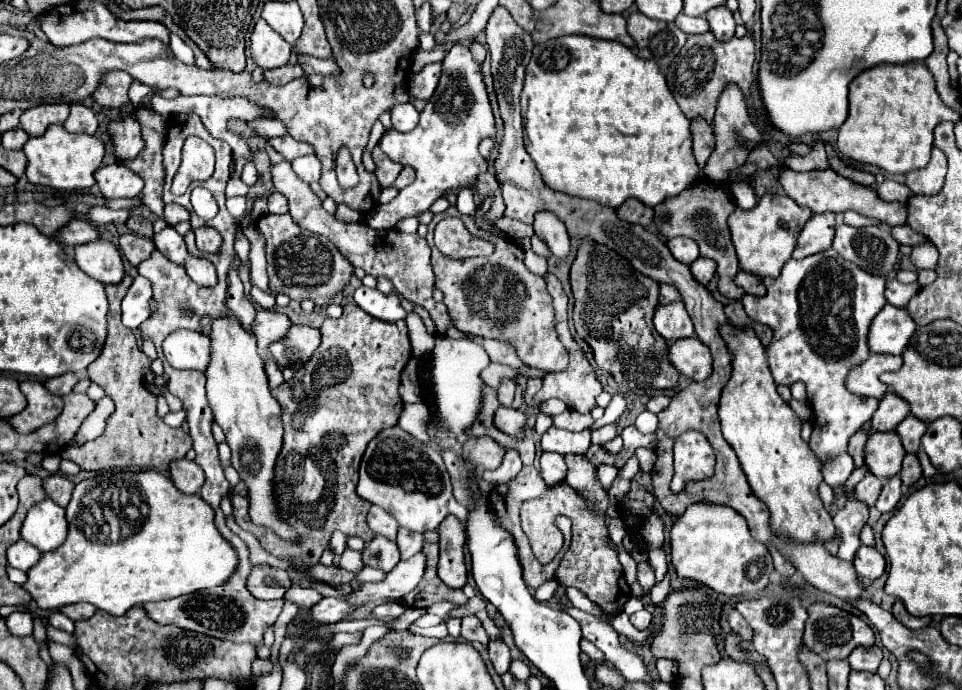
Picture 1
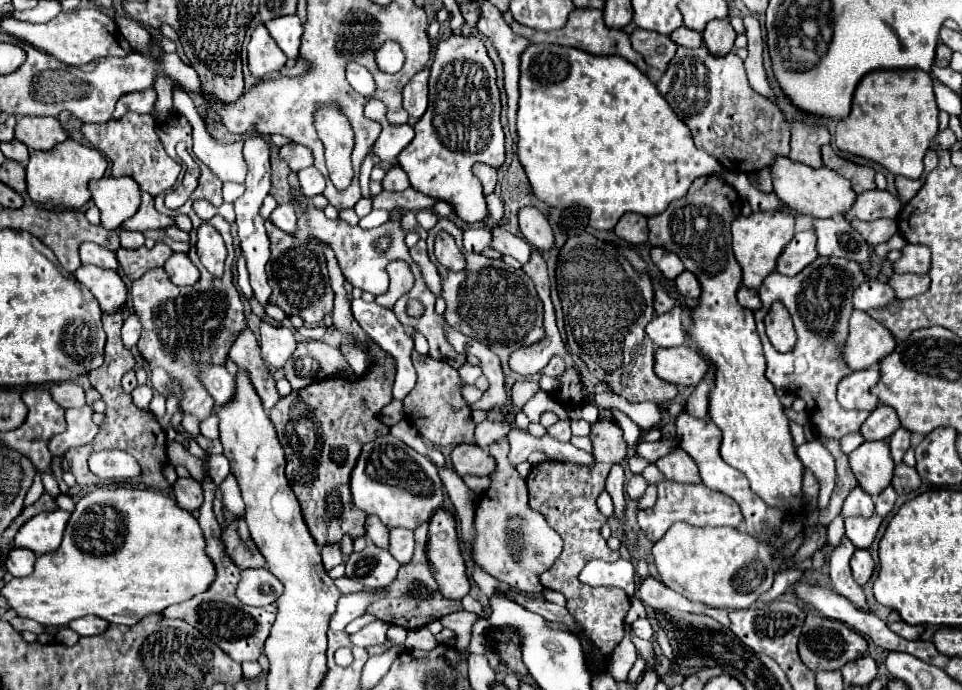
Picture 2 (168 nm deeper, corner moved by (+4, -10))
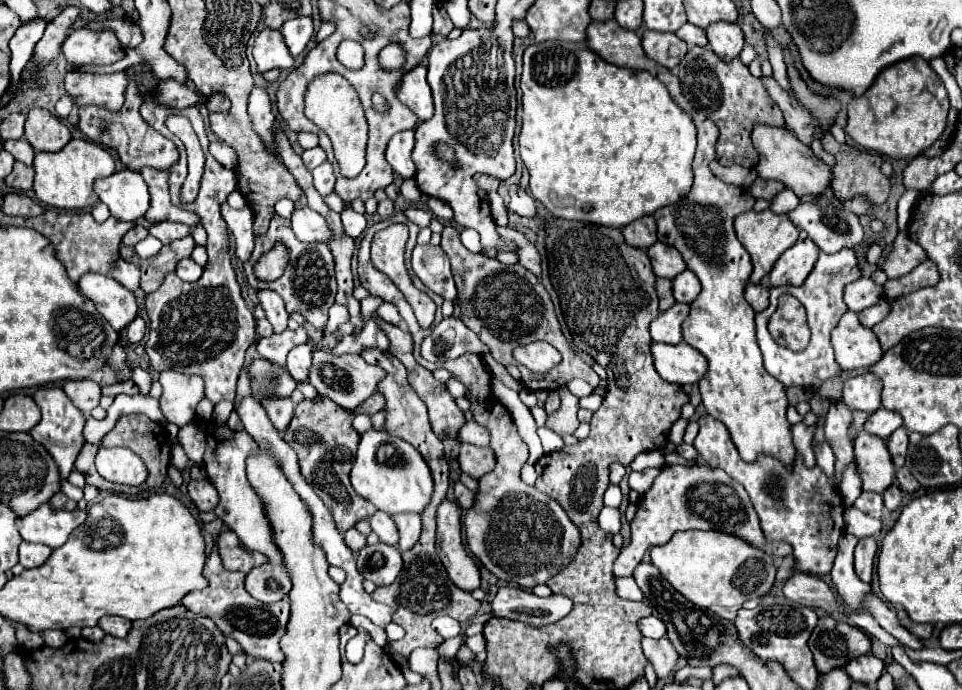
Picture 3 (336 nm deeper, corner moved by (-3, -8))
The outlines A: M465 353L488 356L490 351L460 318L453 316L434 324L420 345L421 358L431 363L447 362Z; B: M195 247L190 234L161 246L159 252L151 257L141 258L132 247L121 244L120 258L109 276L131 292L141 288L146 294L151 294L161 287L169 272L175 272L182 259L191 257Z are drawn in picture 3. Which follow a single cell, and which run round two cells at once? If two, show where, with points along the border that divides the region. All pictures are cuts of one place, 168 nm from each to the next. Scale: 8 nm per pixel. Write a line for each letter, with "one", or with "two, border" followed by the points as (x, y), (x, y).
A: one
B: two, border (120, 258), (122, 257), (138, 268), (140, 287)

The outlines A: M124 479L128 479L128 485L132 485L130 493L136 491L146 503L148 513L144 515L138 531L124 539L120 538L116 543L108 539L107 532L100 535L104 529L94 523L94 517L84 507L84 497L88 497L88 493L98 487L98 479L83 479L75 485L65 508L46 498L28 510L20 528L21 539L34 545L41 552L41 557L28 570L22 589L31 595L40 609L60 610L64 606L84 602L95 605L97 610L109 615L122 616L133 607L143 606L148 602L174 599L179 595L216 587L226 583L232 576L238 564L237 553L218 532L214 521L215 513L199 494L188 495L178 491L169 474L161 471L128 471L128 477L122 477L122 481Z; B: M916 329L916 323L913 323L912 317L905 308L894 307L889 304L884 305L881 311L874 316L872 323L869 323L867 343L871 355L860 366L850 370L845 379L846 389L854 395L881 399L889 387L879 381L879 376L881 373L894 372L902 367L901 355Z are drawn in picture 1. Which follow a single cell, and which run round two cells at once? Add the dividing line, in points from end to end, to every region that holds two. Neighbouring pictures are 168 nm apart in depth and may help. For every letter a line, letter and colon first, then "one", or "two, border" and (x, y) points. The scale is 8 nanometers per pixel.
A: two, border (65, 508), (64, 516), (67, 524), (65, 539), (53, 550), (41, 553)
B: two, border (871, 354), (888, 353), (900, 356)

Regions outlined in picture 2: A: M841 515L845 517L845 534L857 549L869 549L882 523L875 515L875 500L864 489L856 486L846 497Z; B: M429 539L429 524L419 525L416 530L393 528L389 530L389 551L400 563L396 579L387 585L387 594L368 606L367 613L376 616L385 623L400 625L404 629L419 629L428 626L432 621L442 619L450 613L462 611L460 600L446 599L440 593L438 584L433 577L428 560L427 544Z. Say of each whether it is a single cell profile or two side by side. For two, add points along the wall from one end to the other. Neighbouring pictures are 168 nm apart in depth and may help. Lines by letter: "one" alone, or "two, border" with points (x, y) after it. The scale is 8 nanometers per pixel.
A: two, border (874, 515), (872, 514), (867, 517), (848, 516), (845, 518)
B: two, border (413, 530), (414, 548), (412, 556), (410, 560), (401, 566)

